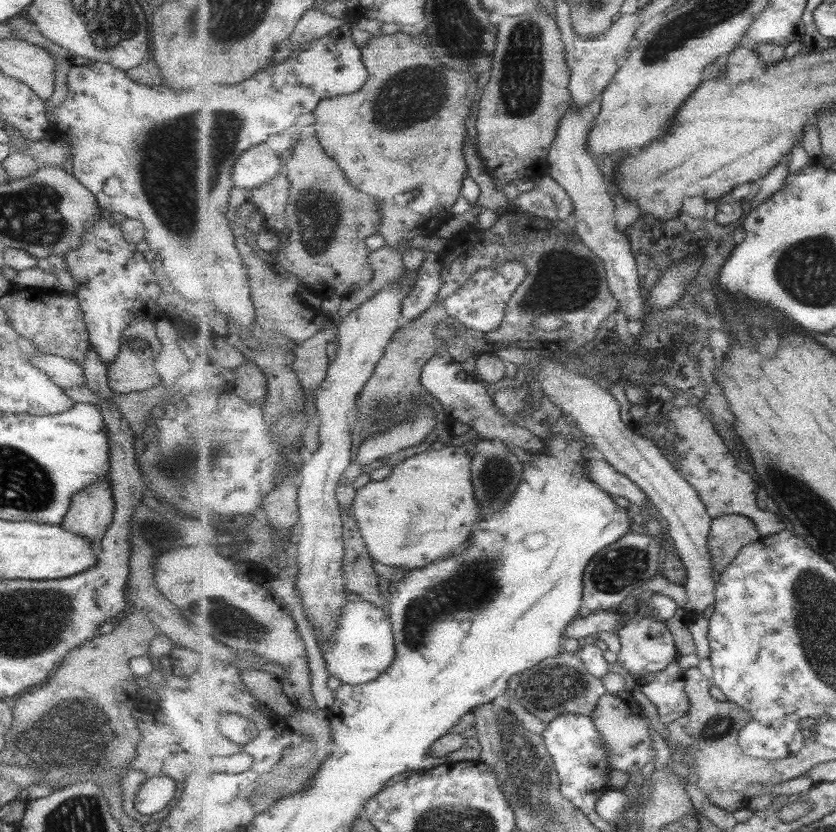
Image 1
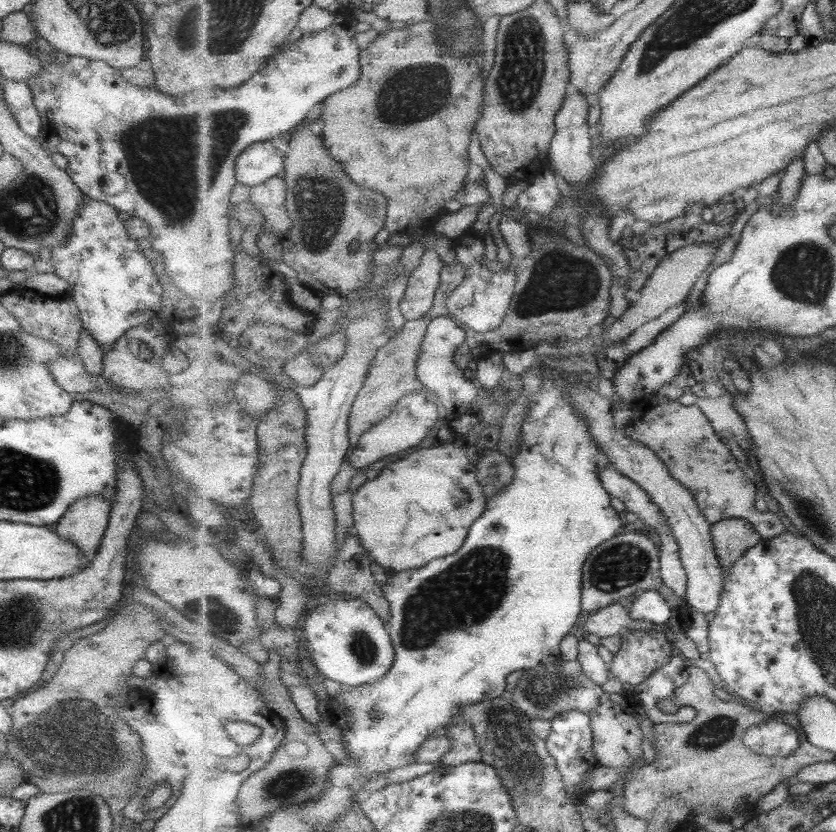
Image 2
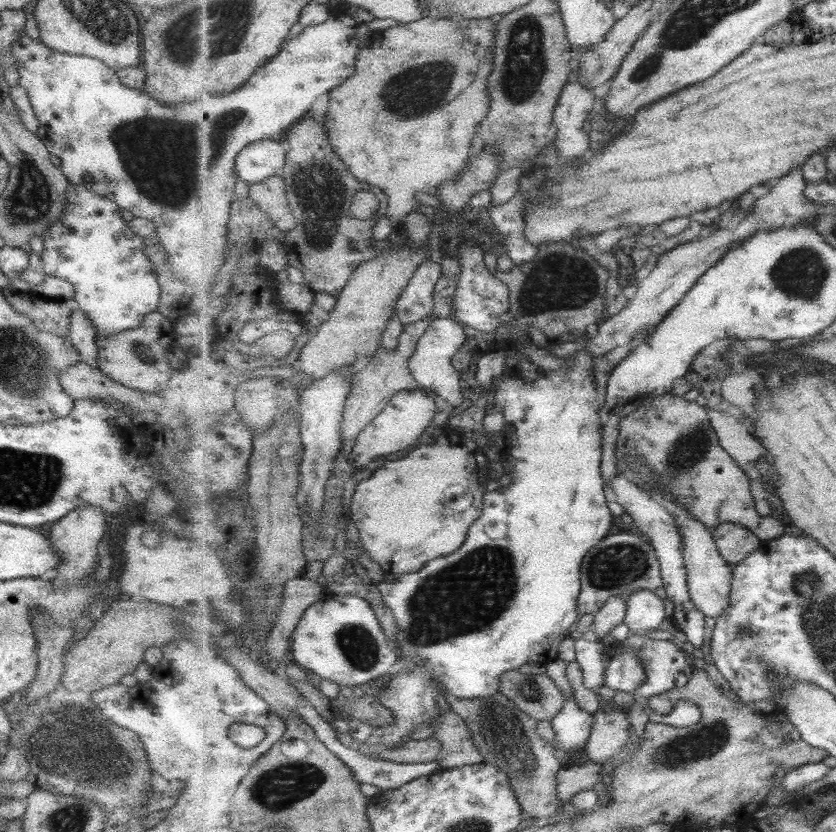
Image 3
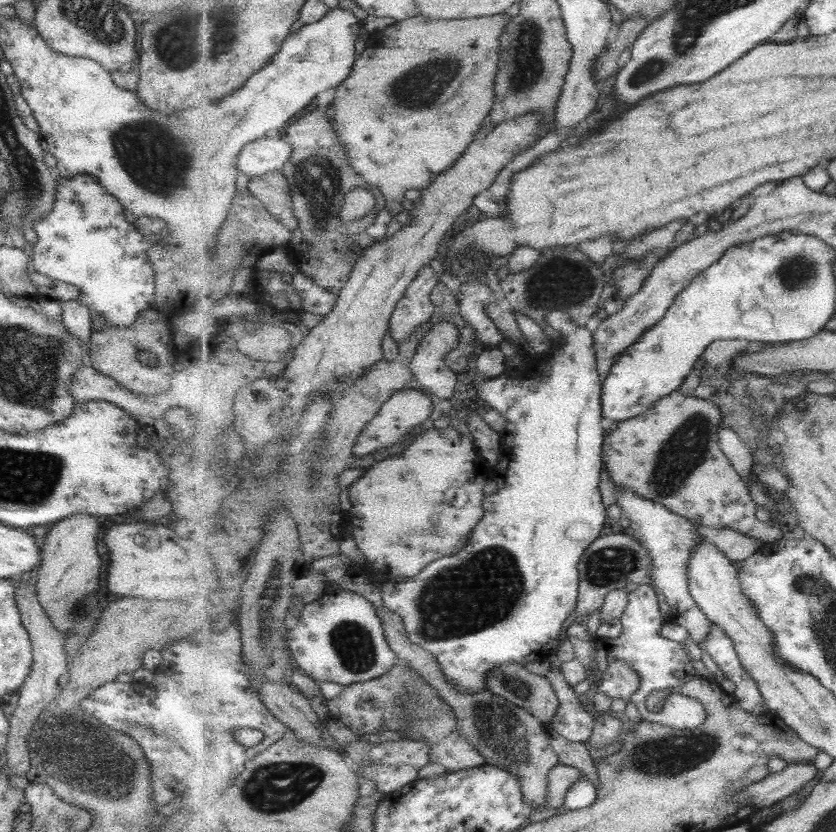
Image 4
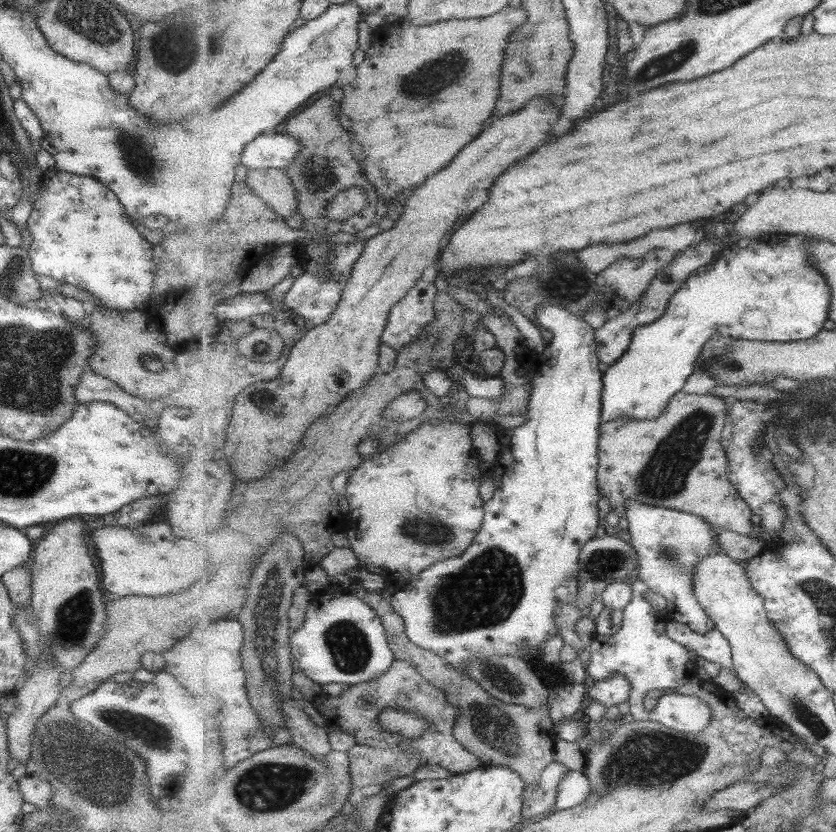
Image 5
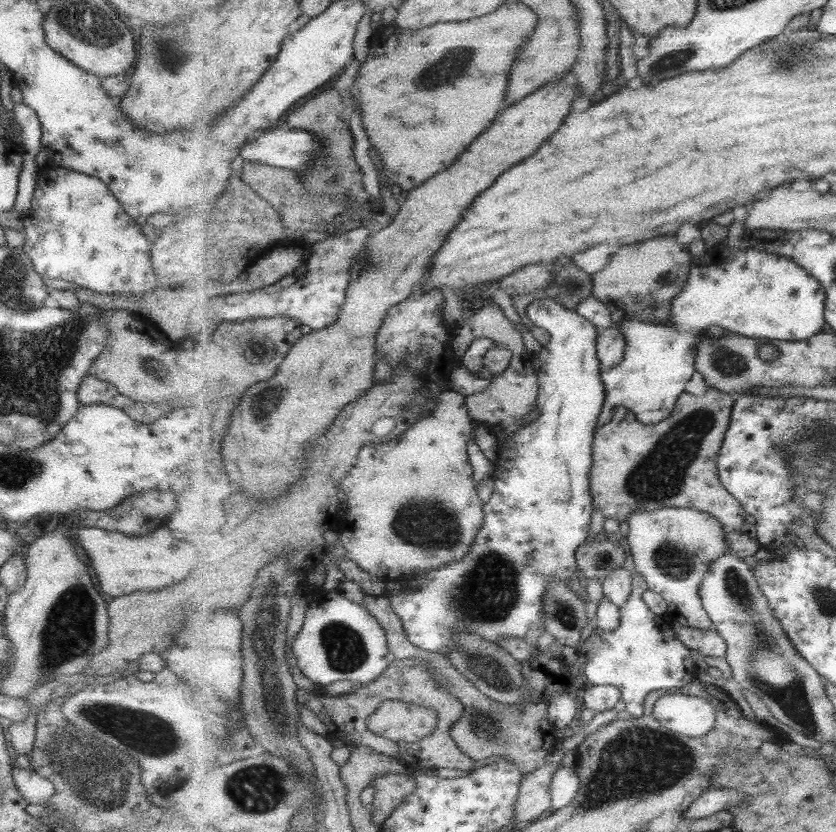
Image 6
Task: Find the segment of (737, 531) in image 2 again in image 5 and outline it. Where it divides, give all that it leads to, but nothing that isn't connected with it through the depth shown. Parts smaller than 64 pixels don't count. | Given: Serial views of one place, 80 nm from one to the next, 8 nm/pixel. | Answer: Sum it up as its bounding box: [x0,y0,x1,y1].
[718,530,766,562]

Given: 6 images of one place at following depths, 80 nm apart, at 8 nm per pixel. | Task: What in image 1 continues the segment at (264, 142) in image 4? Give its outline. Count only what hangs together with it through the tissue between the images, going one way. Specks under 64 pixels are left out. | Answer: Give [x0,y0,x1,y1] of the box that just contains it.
[232,143,280,190]

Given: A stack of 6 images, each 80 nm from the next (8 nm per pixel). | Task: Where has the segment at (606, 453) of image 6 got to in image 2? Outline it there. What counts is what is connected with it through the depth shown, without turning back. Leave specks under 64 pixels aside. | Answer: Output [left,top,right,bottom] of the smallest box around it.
[624,395,787,539]

